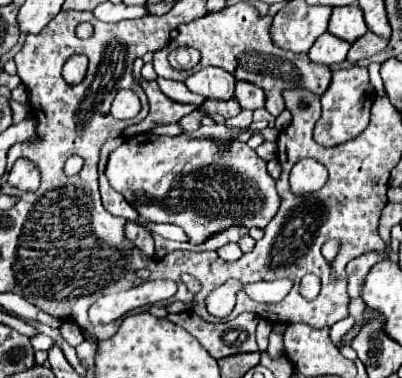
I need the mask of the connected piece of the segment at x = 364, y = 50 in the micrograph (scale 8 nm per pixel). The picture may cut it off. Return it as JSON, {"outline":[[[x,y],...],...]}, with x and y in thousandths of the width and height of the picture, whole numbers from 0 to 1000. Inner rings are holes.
{"outline":[[[910,85],[900,101],[891,101],[881,116],[876,116],[876,127],[871,127],[871,138],[866,138],[866,164],[886,164],[886,159],[896,159],[896,153],[920,153],[920,148],[930,148],[930,143],[940,143],[945,132],[955,132],[960,127],[960,106],[950,106],[945,95],[930,95],[930,85]]]}

